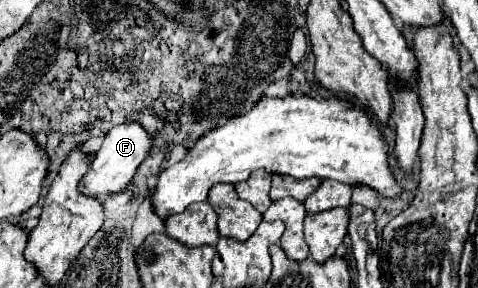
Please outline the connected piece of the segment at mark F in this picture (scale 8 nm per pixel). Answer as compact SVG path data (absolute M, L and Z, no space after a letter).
M125 122L115 126L103 140L103 146L99 148L99 152L95 152L93 162L91 162L91 170L89 174L83 178L83 194L89 196L97 196L103 198L111 192L119 192L125 190L127 184L133 180L137 168L141 166L141 162L147 158L147 154L153 148L153 136L139 124L139 122Z

